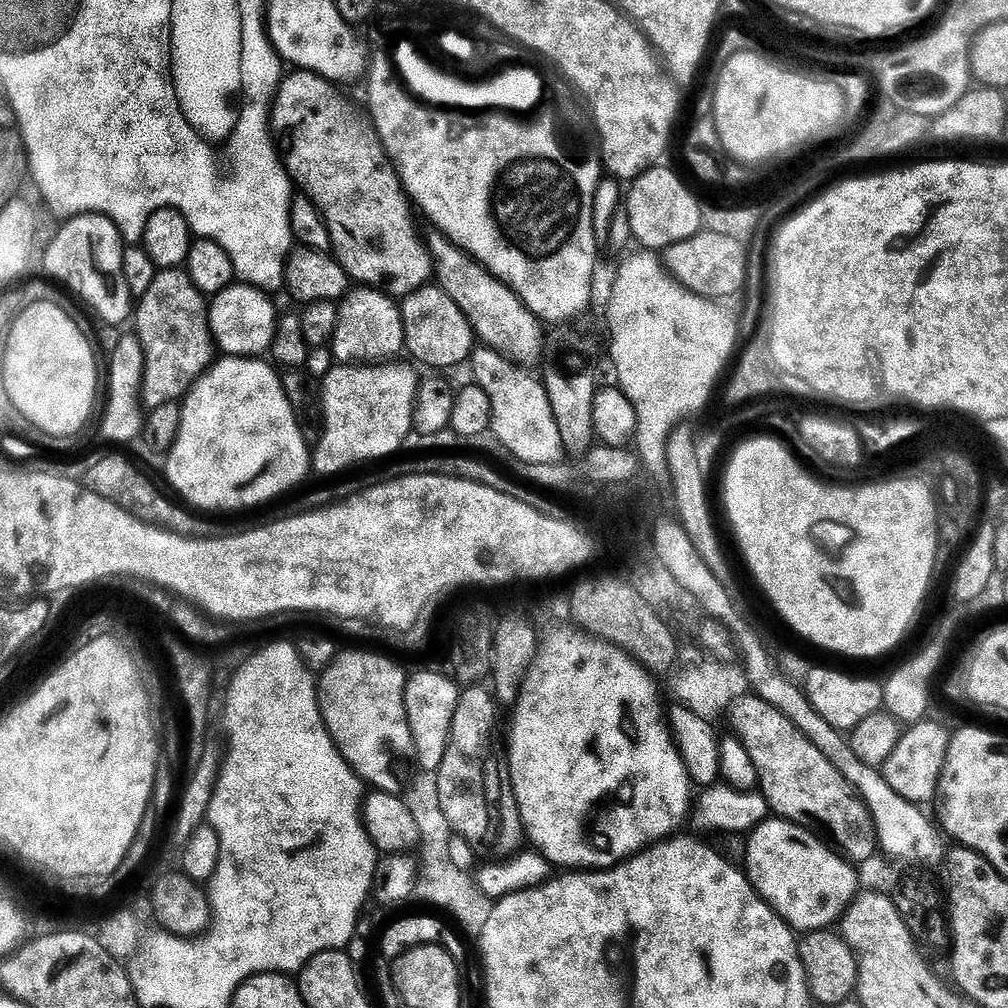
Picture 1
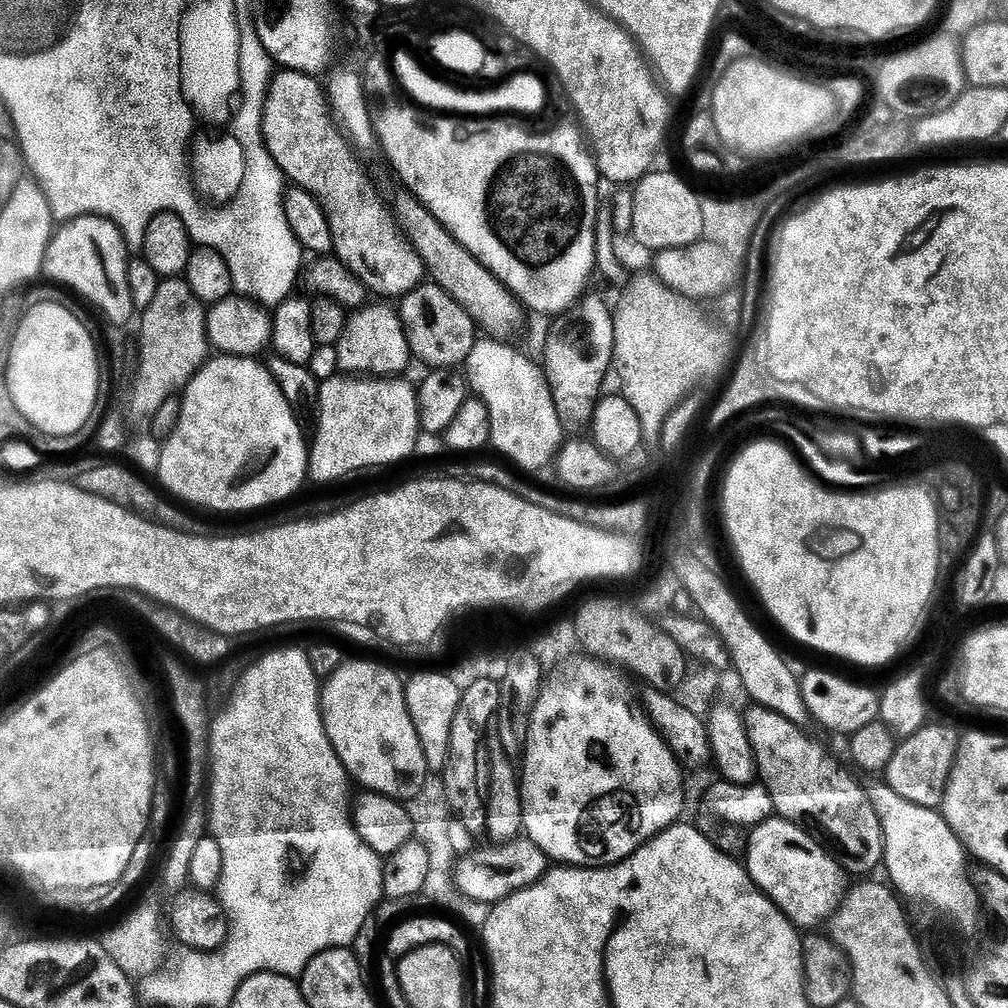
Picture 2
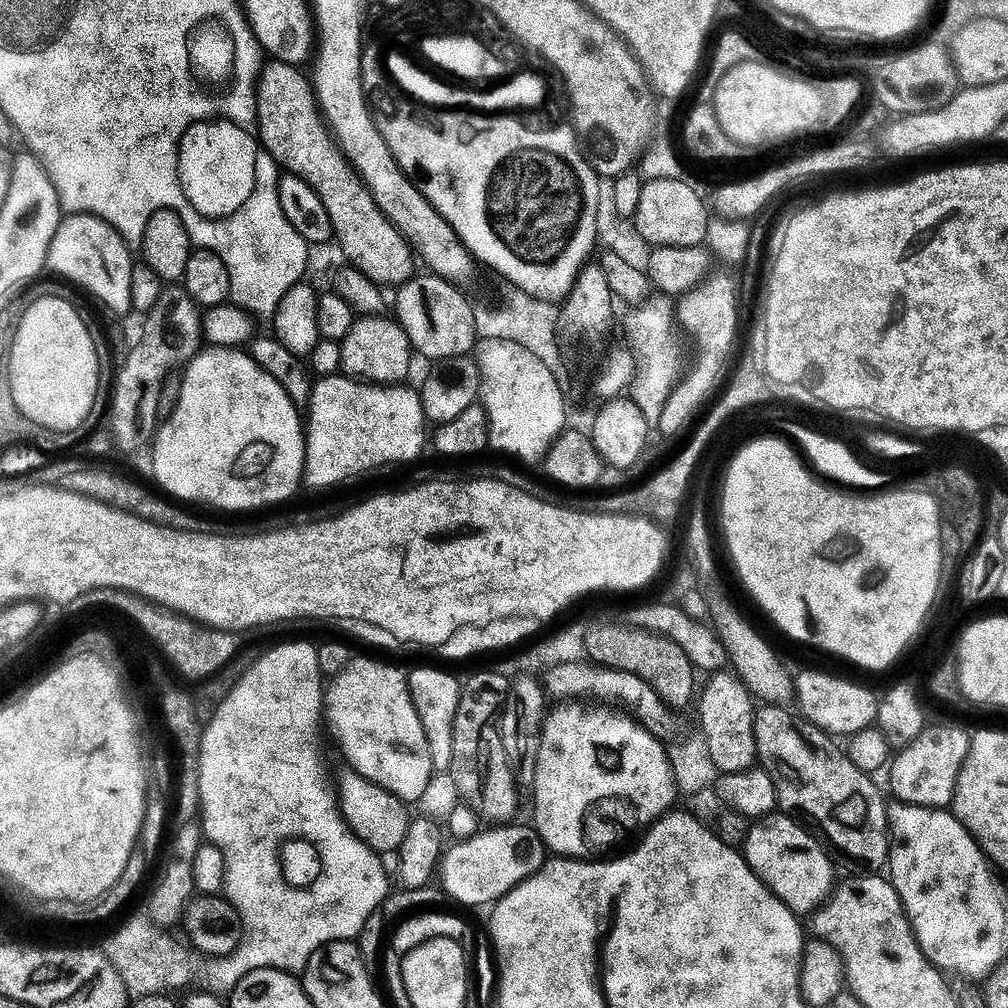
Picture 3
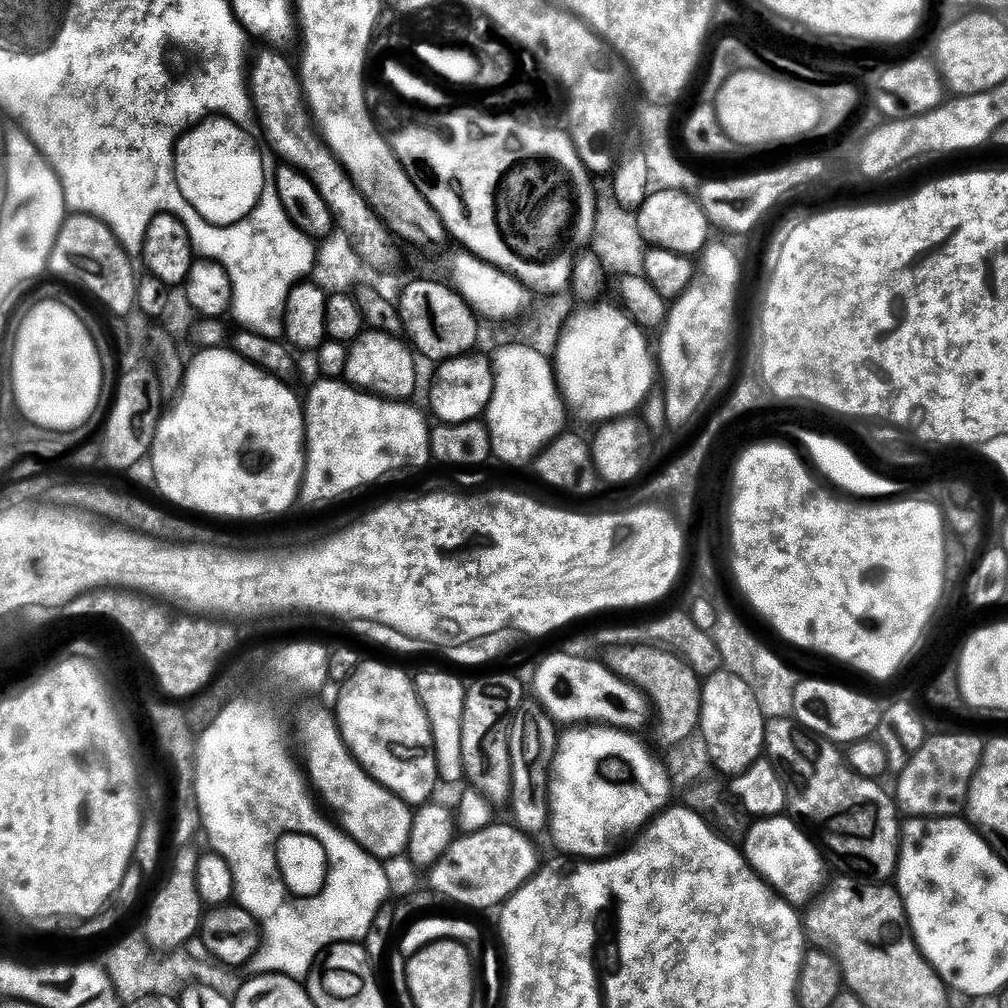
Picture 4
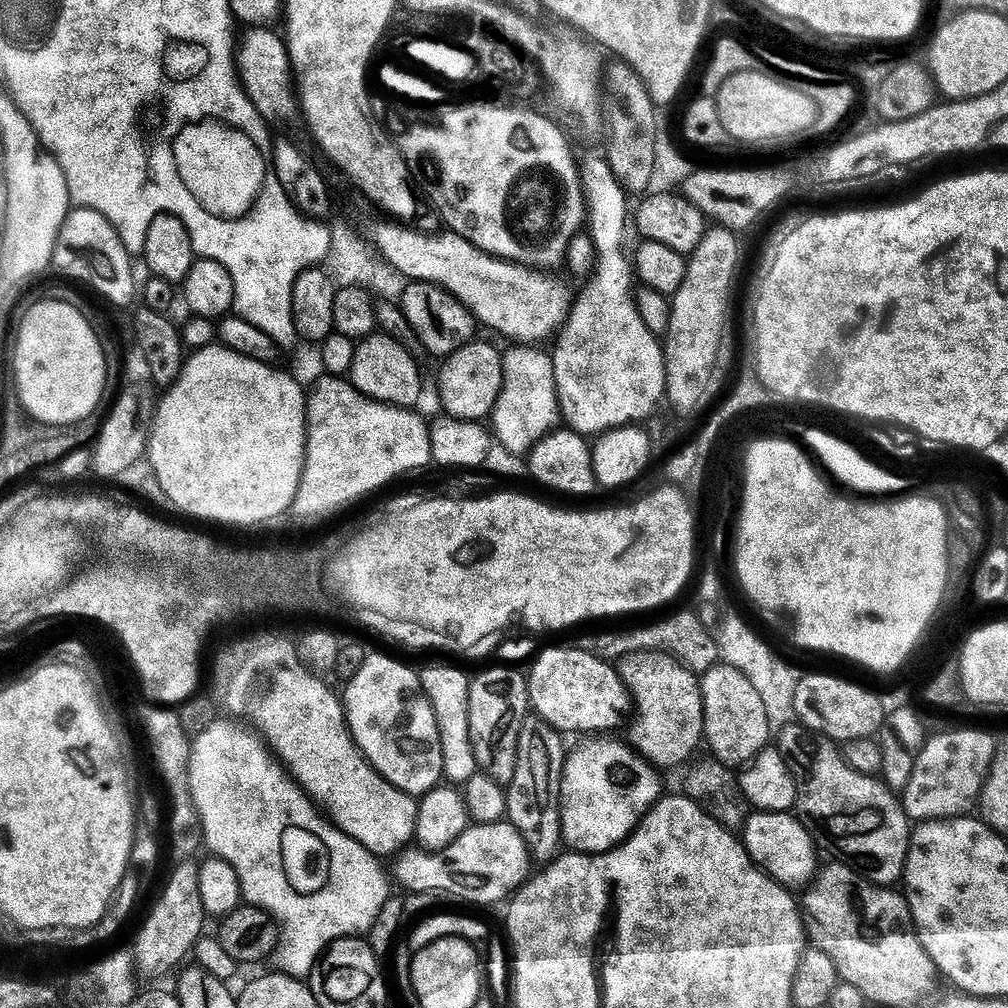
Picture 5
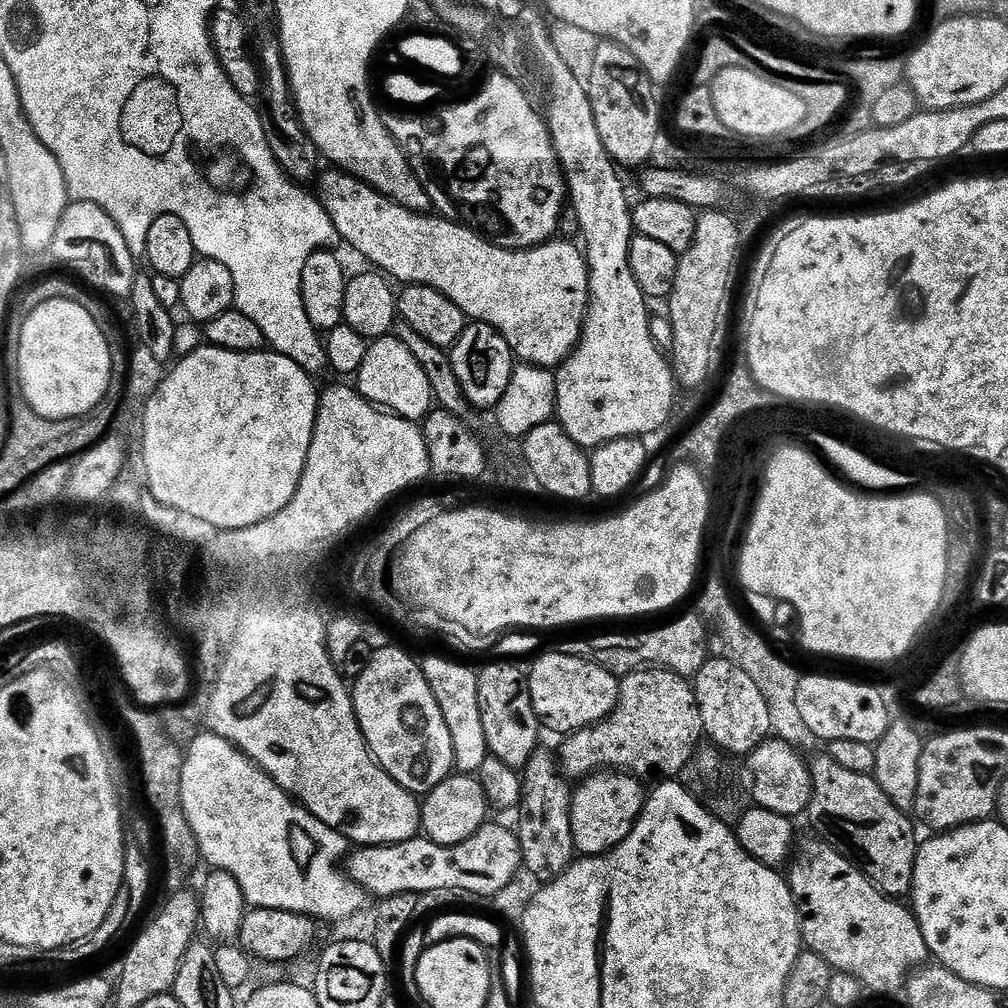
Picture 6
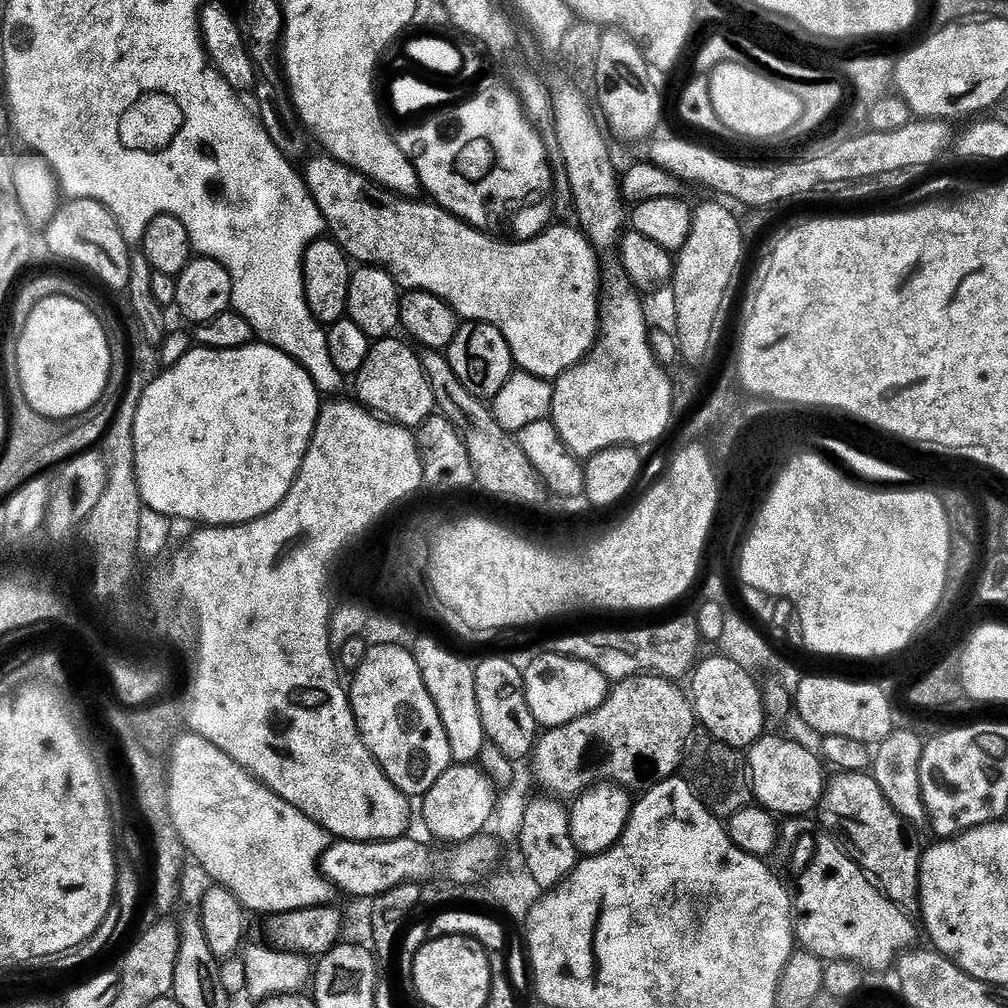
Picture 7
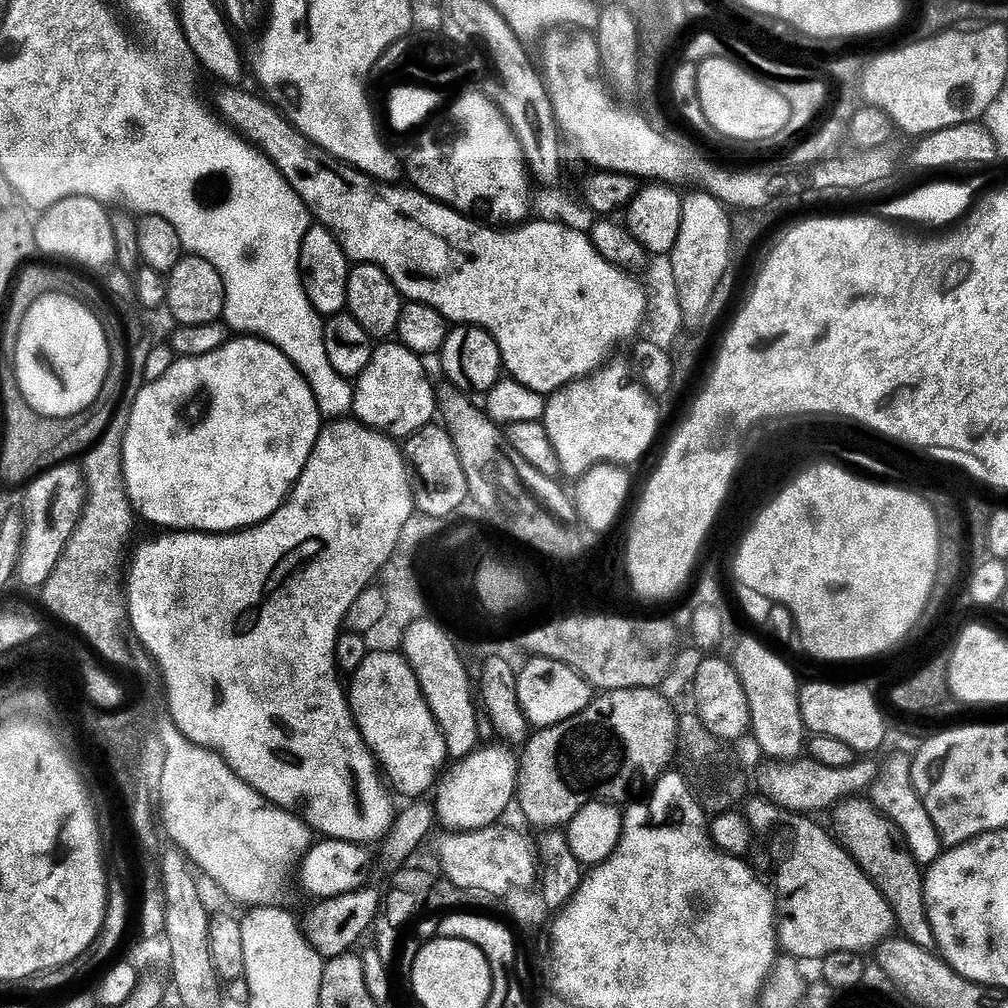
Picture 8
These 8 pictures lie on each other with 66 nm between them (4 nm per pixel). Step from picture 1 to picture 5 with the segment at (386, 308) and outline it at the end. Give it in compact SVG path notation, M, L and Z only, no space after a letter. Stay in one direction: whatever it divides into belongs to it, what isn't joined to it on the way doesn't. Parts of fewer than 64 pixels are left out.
M373 334L356 345L350 383L363 396L368 396L379 404L412 410L417 407L415 404L419 402L420 395L424 392L424 384L420 381L420 368L418 361L398 342L394 342L394 338Z

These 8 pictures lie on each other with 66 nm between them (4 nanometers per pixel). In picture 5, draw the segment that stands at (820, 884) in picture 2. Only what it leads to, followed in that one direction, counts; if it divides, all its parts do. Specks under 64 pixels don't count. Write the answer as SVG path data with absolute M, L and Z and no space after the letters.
M753 811L743 826L742 843L757 868L764 869L772 879L785 886L807 885L818 870L817 845L803 823L787 812Z

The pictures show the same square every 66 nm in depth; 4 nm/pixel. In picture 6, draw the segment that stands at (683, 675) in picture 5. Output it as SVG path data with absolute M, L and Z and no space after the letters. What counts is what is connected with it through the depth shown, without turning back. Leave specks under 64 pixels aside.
M652 666L647 670L629 672L620 680L620 697L612 715L599 720L594 727L580 728L565 735L563 740L564 745L560 748L560 754L558 752L558 768L565 777L584 778L597 770L627 772L641 782L664 782L669 778L679 777L702 740L700 710L696 707L693 685L685 677L679 676L677 672L670 672L667 668Z

